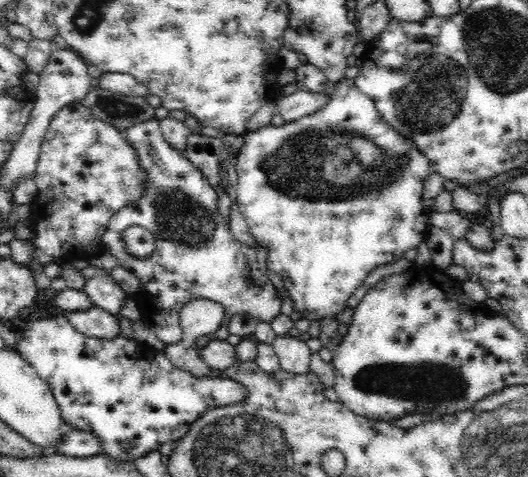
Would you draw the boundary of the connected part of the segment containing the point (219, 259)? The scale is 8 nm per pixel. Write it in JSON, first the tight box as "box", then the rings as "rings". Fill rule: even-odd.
{"box":[103,119,283,348],"rings":[[[148,119],[124,131],[125,138],[136,151],[138,165],[144,171],[146,186],[142,198],[132,202],[114,214],[109,220],[107,232],[103,237],[103,247],[116,257],[117,264],[128,270],[140,283],[139,291],[132,294],[131,298],[138,305],[141,321],[148,326],[148,330],[165,345],[179,343],[182,340],[183,330],[180,324],[180,314],[184,306],[192,300],[212,300],[222,305],[225,311],[224,320],[207,334],[199,334],[195,338],[195,348],[206,346],[212,339],[225,340],[229,335],[229,320],[237,315],[250,315],[256,322],[271,323],[282,315],[283,300],[278,294],[278,289],[268,275],[268,252],[258,244],[246,246],[239,242],[231,233],[227,220],[218,213],[219,194],[208,180],[195,168],[179,149],[172,148],[164,140],[160,128],[160,119]],[[138,224],[144,226],[154,237],[152,253],[145,257],[130,255],[124,245],[123,235],[130,226]]]}

